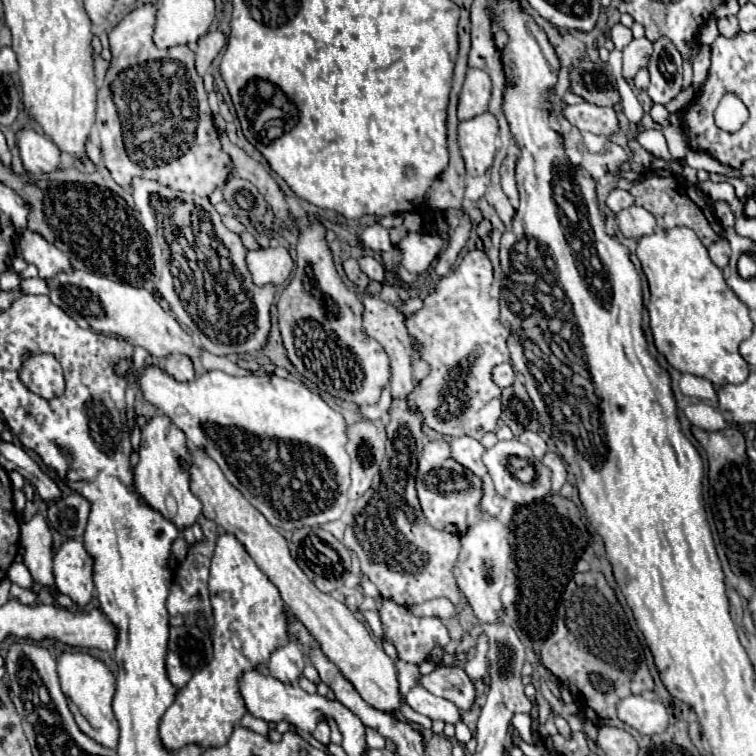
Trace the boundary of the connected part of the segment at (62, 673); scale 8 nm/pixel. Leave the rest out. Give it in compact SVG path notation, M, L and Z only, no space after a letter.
M63 651L57 657L57 673L59 673L63 693L77 705L77 709L91 723L91 727L95 727L101 733L101 735L95 735L95 741L103 747L115 749L117 739L119 739L119 725L111 711L111 701L113 701L113 693L115 693L115 677L113 677L111 669L103 661L99 661L87 653Z

